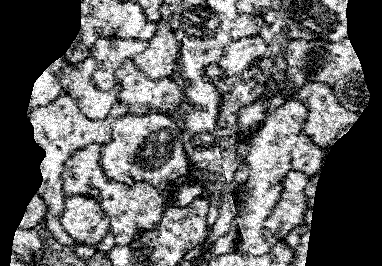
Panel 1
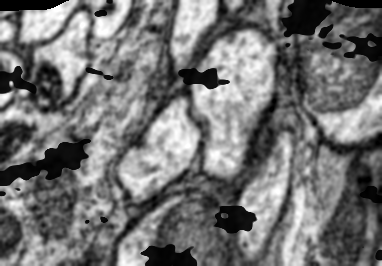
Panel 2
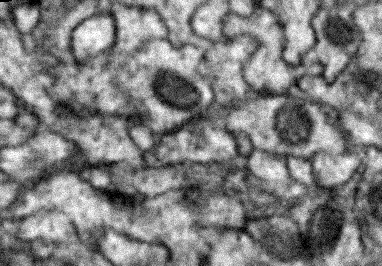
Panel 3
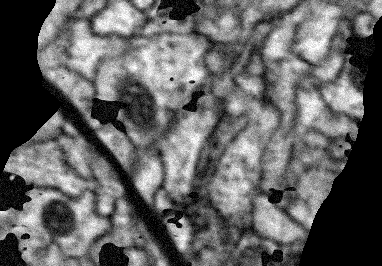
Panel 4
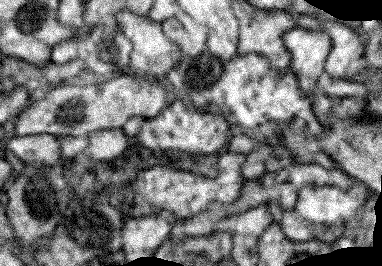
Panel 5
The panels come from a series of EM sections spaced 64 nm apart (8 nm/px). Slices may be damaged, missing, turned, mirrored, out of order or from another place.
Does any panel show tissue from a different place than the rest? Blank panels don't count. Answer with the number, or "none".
2

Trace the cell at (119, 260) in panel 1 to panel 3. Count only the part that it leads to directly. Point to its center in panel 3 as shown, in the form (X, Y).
(62, 95)

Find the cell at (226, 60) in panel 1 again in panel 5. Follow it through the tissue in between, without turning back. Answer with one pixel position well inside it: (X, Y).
(106, 143)

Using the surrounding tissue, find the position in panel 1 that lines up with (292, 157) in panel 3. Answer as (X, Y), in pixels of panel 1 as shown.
(232, 29)

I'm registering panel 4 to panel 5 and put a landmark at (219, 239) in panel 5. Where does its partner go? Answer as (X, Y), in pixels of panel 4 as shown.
(304, 144)

